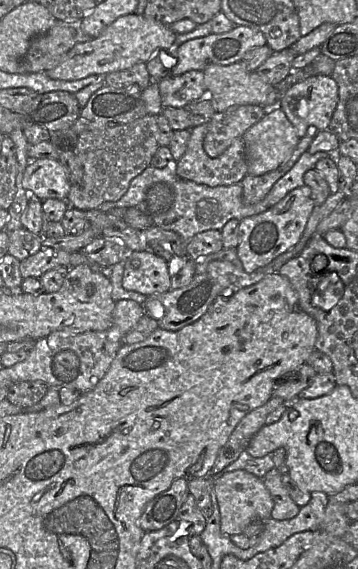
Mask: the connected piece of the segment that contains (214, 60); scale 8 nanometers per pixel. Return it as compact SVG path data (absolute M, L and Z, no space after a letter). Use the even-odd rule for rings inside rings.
M237 25L227 33L191 39L176 48L178 62L170 75L204 71L211 64L233 64L241 61L247 51L264 45L267 40L261 31Z

